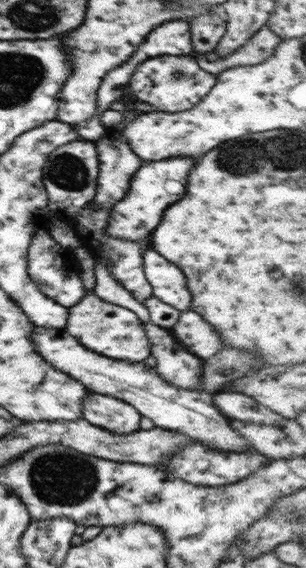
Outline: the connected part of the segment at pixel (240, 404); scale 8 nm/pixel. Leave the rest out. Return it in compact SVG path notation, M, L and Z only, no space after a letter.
M222 392L213 396L214 404L217 410L228 420L234 422L253 422L260 423L261 425L269 425L272 422L278 422L286 419L276 412L256 404L250 396L244 394L236 394L236 392Z

